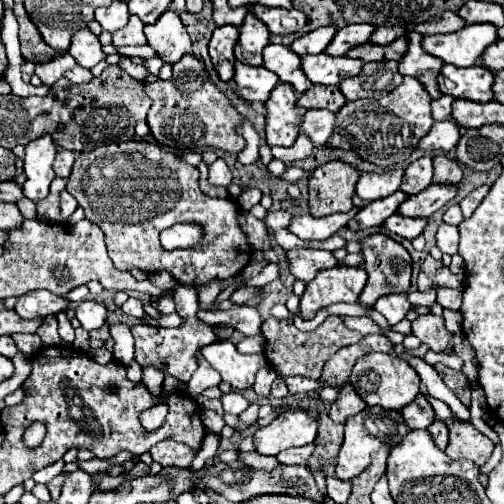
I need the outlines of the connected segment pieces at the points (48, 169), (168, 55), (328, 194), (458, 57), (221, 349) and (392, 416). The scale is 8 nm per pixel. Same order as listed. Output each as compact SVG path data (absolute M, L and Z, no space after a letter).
M44 134L30 142L30 146L26 146L24 174L28 176L28 180L22 190L32 202L38 202L48 196L50 182L54 180L52 162L56 158L56 152L58 144L54 142L54 138L50 138L50 134Z
M166 10L154 24L146 24L144 34L164 62L178 62L184 54L192 54L192 40L174 10Z
M332 160L314 168L308 182L310 214L320 218L334 212L348 212L360 170L342 160Z
M468 24L452 34L426 36L422 46L428 54L436 54L446 64L474 66L482 58L486 46L498 42L498 28L494 24Z
M216 340L202 348L202 356L208 364L220 372L224 382L230 382L234 390L244 390L254 384L254 376L266 366L264 354L240 354L230 340Z
M364 408L358 412L350 422L346 422L346 434L344 434L344 444L338 454L338 466L336 466L336 476L340 480L352 480L354 476L362 474L372 460L372 454L380 450L382 446L398 446L404 436L410 432L406 426L402 414L398 410L382 410L382 408Z

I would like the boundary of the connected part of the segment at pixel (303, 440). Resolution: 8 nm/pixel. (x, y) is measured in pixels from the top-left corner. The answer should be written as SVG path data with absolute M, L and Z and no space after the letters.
M300 410L280 414L268 426L258 428L252 438L258 454L276 456L282 450L314 442L316 434L318 434L318 422Z

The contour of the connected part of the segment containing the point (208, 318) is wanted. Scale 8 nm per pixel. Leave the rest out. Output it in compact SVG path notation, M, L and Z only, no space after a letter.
M234 306L232 310L218 310L216 312L200 309L197 315L200 320L211 326L228 324L234 330L242 332L244 336L258 336L260 326L264 322L258 308L252 308L252 306Z

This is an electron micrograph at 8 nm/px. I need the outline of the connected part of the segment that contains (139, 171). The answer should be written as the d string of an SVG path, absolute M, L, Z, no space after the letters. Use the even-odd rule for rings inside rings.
M130 140L122 144L100 146L98 150L80 154L74 162L74 170L68 178L66 190L76 198L86 218L102 228L106 236L108 254L118 270L142 270L146 274L168 272L178 286L194 286L200 288L214 280L230 280L244 270L244 266L252 258L252 246L248 244L248 236L238 224L240 206L234 198L210 198L198 186L200 172L196 166L184 162L180 156L162 150L154 142L146 140ZM178 222L198 222L204 226L204 240L190 250L164 250L160 246L158 234Z

